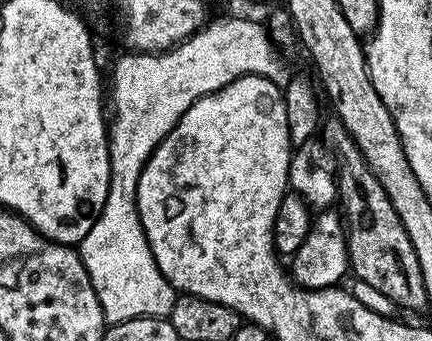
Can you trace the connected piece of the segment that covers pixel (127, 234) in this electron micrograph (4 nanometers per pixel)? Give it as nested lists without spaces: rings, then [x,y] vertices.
[[[218,19],[213,23],[213,21],[207,22],[203,27],[196,32],[195,35],[191,35],[189,39],[186,39],[183,41],[183,43],[178,44],[176,47],[171,47],[168,51],[159,51],[157,53],[125,53],[126,55],[122,55],[119,57],[118,60],[114,63],[114,119],[112,115],[112,122],[109,124],[108,127],[108,138],[110,141],[110,180],[108,181],[108,197],[104,201],[104,209],[100,213],[100,217],[97,221],[92,225],[92,229],[88,229],[88,233],[84,236],[82,239],[82,242],[80,244],[80,254],[82,257],[82,260],[84,261],[84,269],[88,273],[88,277],[92,281],[92,289],[96,289],[96,297],[100,301],[100,309],[104,313],[104,317],[106,318],[107,324],[113,325],[115,323],[123,323],[124,321],[128,321],[129,319],[145,319],[147,317],[151,319],[161,319],[163,317],[169,316],[170,310],[172,309],[172,305],[174,304],[174,300],[176,298],[176,288],[174,288],[171,283],[164,277],[164,273],[160,273],[160,269],[156,265],[156,257],[152,253],[152,249],[148,245],[148,237],[144,233],[144,225],[140,221],[140,213],[138,212],[138,202],[136,201],[136,193],[138,192],[138,182],[140,181],[140,173],[144,173],[144,165],[148,162],[150,159],[151,153],[153,153],[154,148],[158,147],[162,144],[162,138],[165,137],[166,134],[174,128],[175,125],[178,124],[180,121],[180,117],[184,117],[184,113],[187,111],[190,106],[192,106],[193,103],[196,101],[200,101],[200,97],[204,97],[205,95],[211,95],[214,91],[219,91],[220,89],[224,89],[224,85],[228,85],[232,81],[236,81],[240,77],[244,77],[245,75],[259,75],[260,77],[264,77],[268,81],[272,81],[275,83],[276,86],[284,88],[286,84],[289,82],[289,80],[292,78],[291,72],[286,72],[286,67],[284,64],[282,64],[283,56],[280,54],[277,47],[275,47],[273,41],[270,39],[270,32],[267,30],[265,26],[262,27],[260,24],[257,23],[254,19]]]

